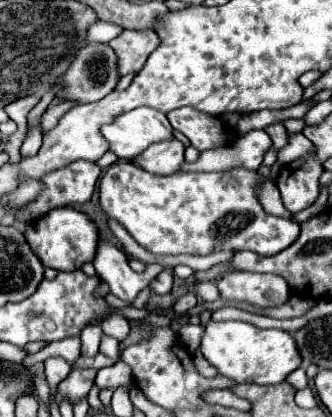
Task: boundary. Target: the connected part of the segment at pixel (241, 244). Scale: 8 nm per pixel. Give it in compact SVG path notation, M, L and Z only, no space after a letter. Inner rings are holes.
M119 160L99 180L103 210L119 220L129 234L153 254L205 256L221 250L251 250L273 256L285 250L297 236L299 224L271 216L255 202L263 176L243 166L225 172L185 172L155 176Z

